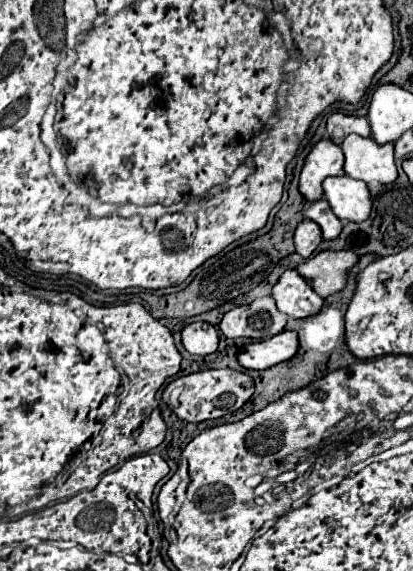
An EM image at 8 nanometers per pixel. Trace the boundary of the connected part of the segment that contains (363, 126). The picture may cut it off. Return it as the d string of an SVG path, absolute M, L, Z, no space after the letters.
M333 114L327 120L327 136L335 142L341 144L345 136L349 134L359 134L363 138L371 136L371 128L367 118L357 118L357 116L345 116L345 114Z

